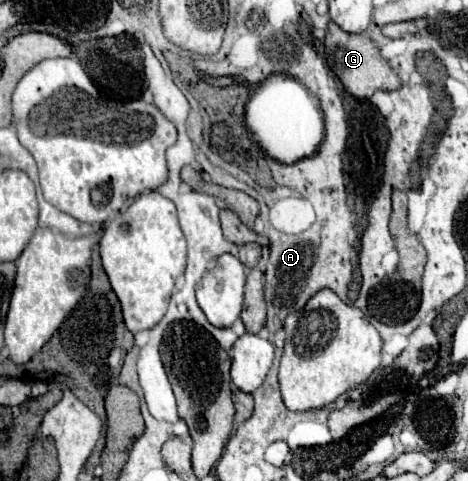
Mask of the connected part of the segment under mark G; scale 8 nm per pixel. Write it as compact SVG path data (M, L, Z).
M330 23L324 45L326 45L328 67L338 75L338 79L342 81L342 85L346 87L346 91L350 95L354 95L358 99L368 99L378 89L394 91L400 87L400 77L392 71L392 67L380 55L380 49L374 45L374 41L370 37L346 33L336 23Z

